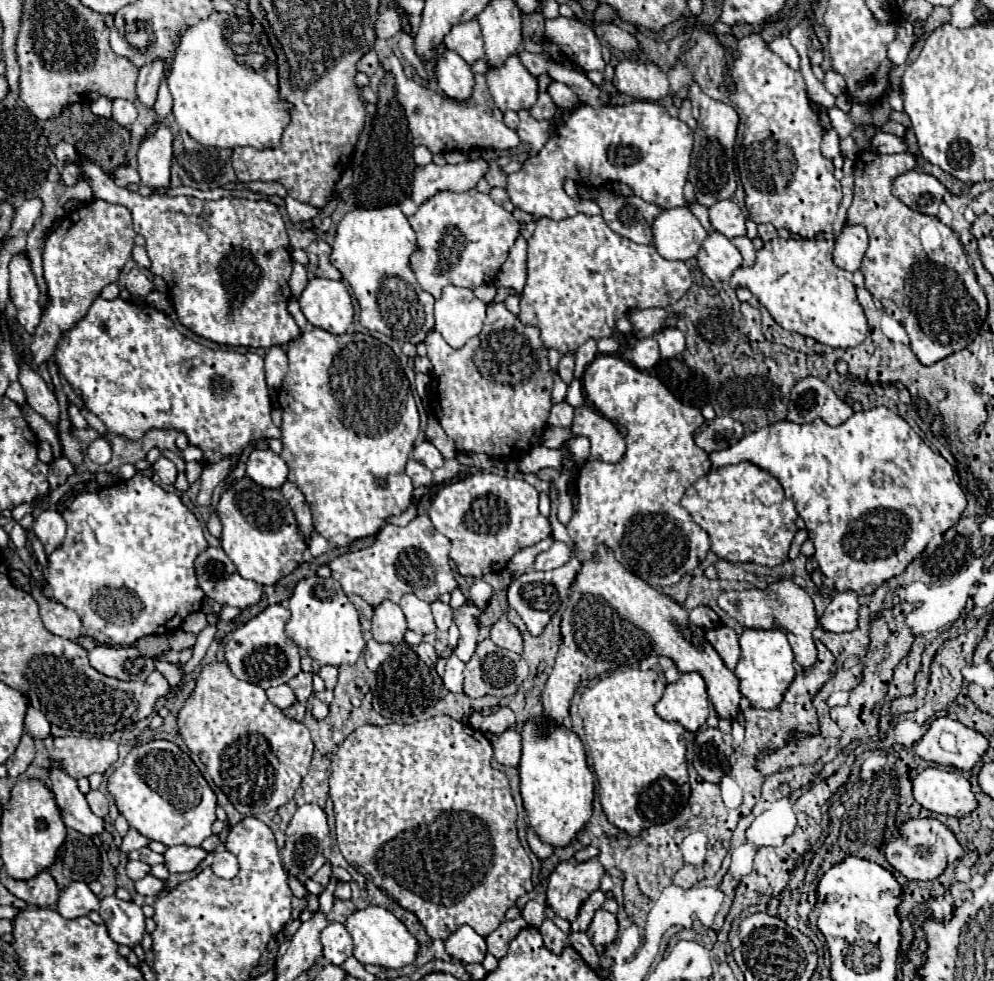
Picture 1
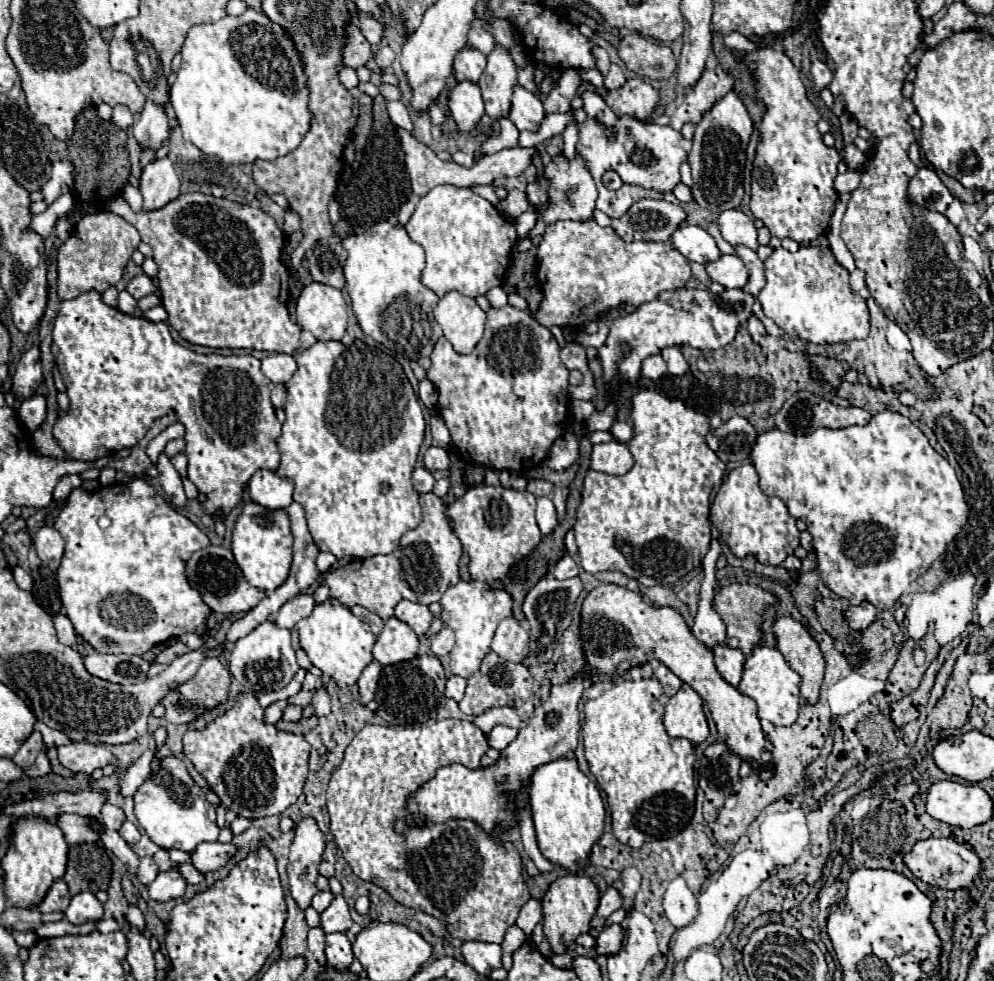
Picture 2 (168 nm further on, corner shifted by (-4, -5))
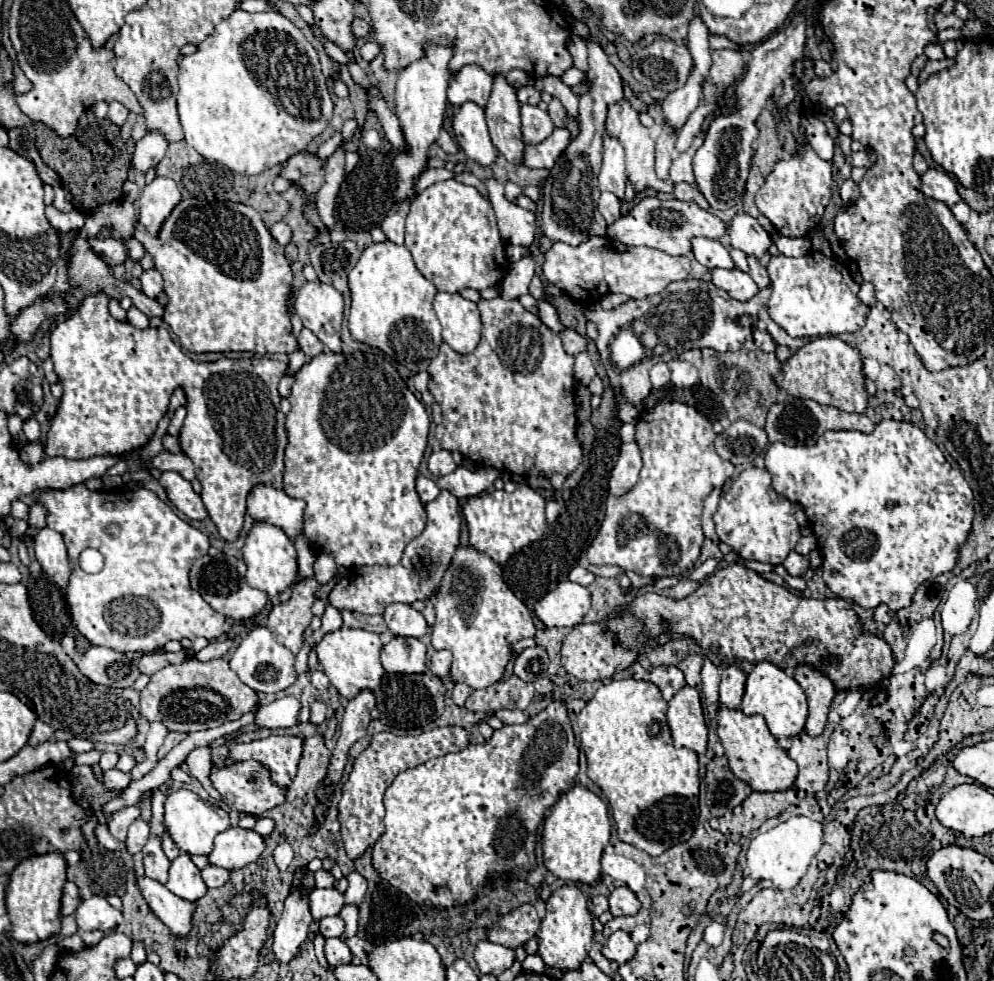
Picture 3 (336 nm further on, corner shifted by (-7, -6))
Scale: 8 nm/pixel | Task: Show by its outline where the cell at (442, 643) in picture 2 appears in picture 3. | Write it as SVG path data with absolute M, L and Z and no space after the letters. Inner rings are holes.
M435 651L429 663L429 673L437 675L441 681L445 681L445 677L449 677L449 667L451 667L451 651Z

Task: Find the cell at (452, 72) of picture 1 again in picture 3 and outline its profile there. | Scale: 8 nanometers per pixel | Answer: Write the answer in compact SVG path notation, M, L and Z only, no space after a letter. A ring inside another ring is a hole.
M463 103L453 119L453 133L463 153L479 165L493 165L497 149L487 133L485 113L477 103Z

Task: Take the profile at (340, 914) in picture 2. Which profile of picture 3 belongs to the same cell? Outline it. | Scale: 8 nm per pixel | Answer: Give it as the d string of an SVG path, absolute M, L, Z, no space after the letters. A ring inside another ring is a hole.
M335 915L335 917L323 917L319 921L319 931L325 939L329 937L339 937L343 933L343 921Z

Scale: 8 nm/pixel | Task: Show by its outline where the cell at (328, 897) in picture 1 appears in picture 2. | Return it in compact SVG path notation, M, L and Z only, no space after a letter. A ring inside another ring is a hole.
M316 926L316 928L310 928L308 930L308 950L314 954L314 958L320 962L320 964L326 964L326 956L324 956L324 930L322 926Z

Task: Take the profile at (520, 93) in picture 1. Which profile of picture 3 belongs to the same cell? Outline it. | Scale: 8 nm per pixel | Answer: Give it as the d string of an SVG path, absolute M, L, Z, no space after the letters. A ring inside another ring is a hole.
M521 105L521 123L523 141L527 145L545 141L555 129L553 121L549 119L549 113L541 111L537 105Z

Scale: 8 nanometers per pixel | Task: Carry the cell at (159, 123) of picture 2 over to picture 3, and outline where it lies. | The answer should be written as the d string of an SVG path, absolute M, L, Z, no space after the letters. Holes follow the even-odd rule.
M147 133L137 145L131 163L137 171L147 173L151 167L157 167L167 151L167 141L161 133Z

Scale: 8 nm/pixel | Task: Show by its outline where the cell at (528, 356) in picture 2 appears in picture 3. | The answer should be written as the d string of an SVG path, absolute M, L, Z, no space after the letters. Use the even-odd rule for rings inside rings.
M495 297L489 301L479 301L477 305L481 313L481 323L483 323L481 341L477 349L469 355L461 355L461 353L455 353L447 343L443 343L439 349L439 355L429 365L429 393L435 397L435 401L443 409L443 423L437 425L437 431L435 431L441 447L447 451L459 451L463 457L473 459L475 463L481 463L485 467L495 467L499 471L509 471L517 475L535 475L535 477L551 477L553 473L561 473L569 477L583 459L583 449L577 441L577 415L575 415L575 397L573 397L575 393L575 379L573 379L575 357L565 353L559 335L549 331L549 327L545 327L545 323L541 323L541 319L533 315L531 311L527 311L517 299L505 301L503 297Z

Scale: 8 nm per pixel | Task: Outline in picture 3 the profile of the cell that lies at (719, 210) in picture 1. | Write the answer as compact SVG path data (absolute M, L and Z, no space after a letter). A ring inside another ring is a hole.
M737 213L729 225L731 247L741 249L745 255L753 255L757 259L771 247L769 233L757 223L755 217L747 213Z

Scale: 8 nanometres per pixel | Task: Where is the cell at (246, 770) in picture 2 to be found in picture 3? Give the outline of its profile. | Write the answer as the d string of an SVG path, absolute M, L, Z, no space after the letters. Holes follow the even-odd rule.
M243 761L243 763L235 763L233 767L223 767L223 769L213 767L211 783L221 793L223 801L229 809L247 813L247 815L255 815L255 817L281 805L285 801L285 793L287 793L283 787L279 787L277 783L273 783L269 779L269 771L263 765L259 765L257 761Z

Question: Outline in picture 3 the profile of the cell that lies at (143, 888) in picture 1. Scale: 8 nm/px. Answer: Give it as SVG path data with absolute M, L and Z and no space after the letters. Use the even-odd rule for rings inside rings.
M181 853L169 869L169 881L165 885L171 893L189 899L189 901L197 901L207 893L207 885L201 879L201 871L195 867L195 863L191 861L189 853Z

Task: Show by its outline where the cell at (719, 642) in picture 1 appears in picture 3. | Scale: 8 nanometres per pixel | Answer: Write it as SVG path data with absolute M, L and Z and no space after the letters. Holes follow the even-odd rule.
M729 665L721 669L721 685L719 685L721 707L739 709L743 691L745 691L745 673L737 665Z

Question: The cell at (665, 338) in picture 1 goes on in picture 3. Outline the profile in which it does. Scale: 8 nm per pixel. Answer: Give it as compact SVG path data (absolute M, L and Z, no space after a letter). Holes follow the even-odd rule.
M673 359L667 363L669 369L671 369L671 383L677 387L677 389L685 389L685 387L693 387L697 383L697 369L687 363L687 361L681 361L681 359Z

